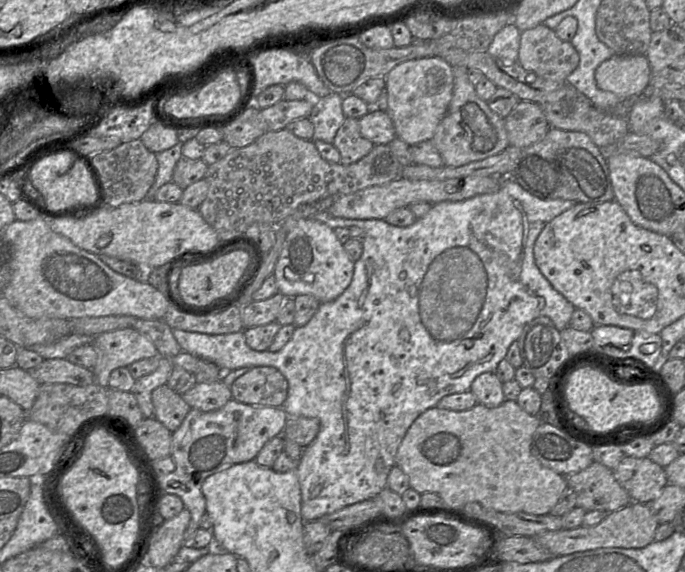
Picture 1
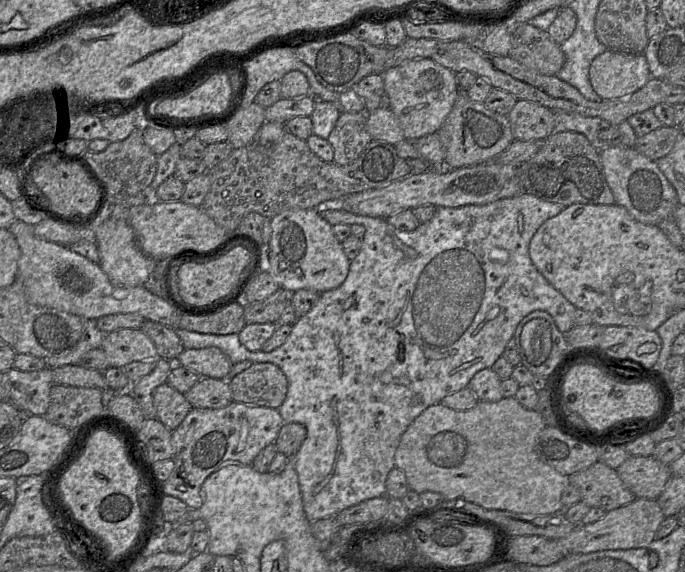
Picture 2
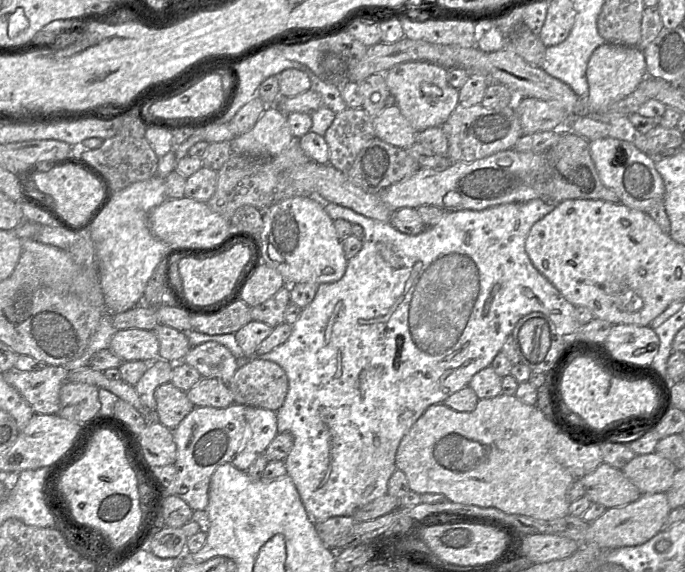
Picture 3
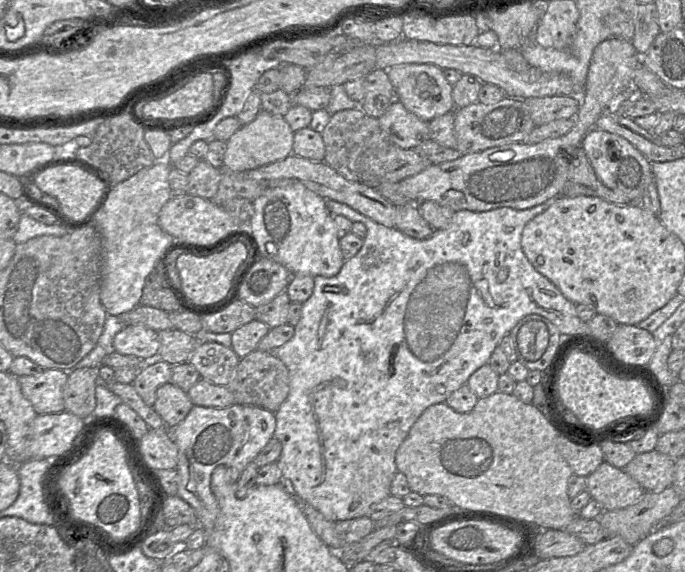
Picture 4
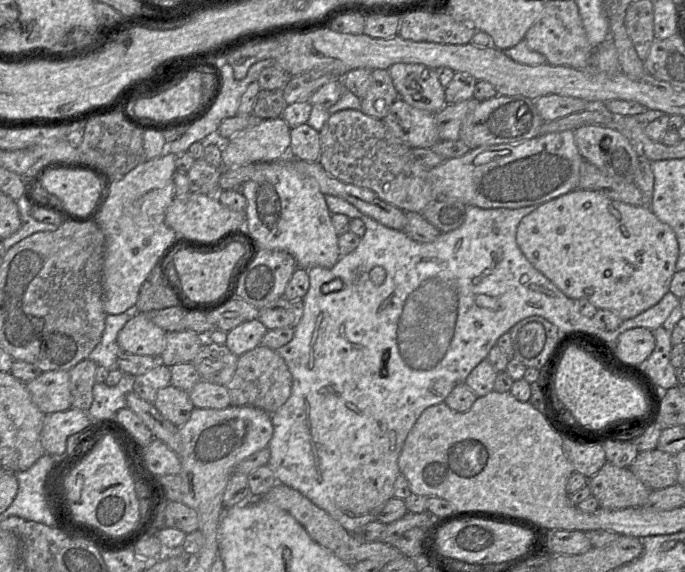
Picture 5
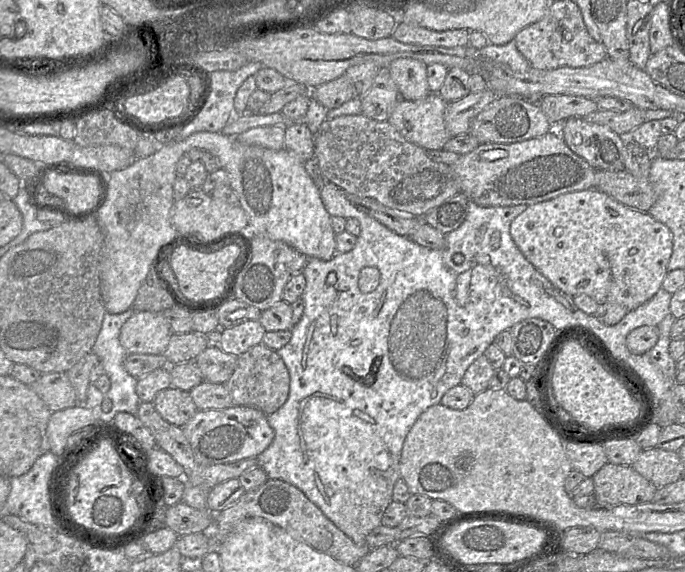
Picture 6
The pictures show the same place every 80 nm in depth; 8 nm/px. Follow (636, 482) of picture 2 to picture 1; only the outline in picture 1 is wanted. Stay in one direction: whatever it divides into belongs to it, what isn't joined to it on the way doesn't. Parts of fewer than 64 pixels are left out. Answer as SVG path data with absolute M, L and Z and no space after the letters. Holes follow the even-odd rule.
M624 456L619 465L613 470L613 473L618 483L630 495L631 501L642 504L651 503L668 484L665 469L649 457Z

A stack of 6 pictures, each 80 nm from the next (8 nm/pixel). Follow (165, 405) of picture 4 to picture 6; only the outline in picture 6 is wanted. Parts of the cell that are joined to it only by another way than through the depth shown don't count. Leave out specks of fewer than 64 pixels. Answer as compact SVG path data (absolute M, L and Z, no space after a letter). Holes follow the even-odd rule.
M173 387L158 392L152 404L165 421L177 427L183 427L198 411L189 392Z

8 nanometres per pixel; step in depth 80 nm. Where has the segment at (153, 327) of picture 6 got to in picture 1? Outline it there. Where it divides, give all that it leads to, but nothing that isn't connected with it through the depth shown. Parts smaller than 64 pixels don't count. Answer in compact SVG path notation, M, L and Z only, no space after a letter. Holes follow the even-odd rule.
M132 327L104 332L95 336L92 345L97 361L91 369L95 383L108 387L111 372L145 358L158 357L152 341Z

